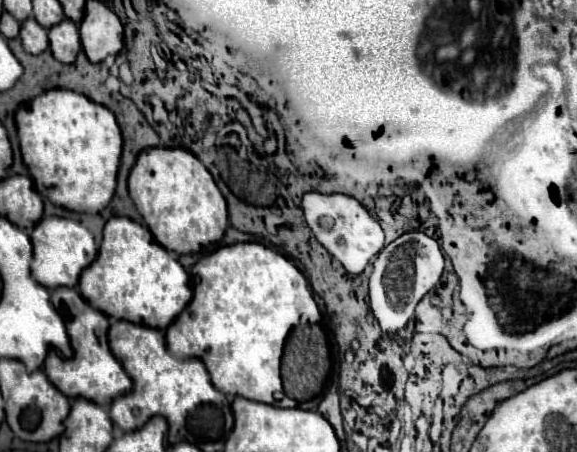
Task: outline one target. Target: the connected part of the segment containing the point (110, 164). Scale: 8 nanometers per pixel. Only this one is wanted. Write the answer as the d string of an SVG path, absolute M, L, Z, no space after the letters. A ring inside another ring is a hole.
M48 90L30 100L28 106L24 104L18 108L16 126L22 160L42 196L46 196L52 204L74 212L100 212L108 206L116 190L116 176L122 156L122 134L114 114L108 108L72 90Z

